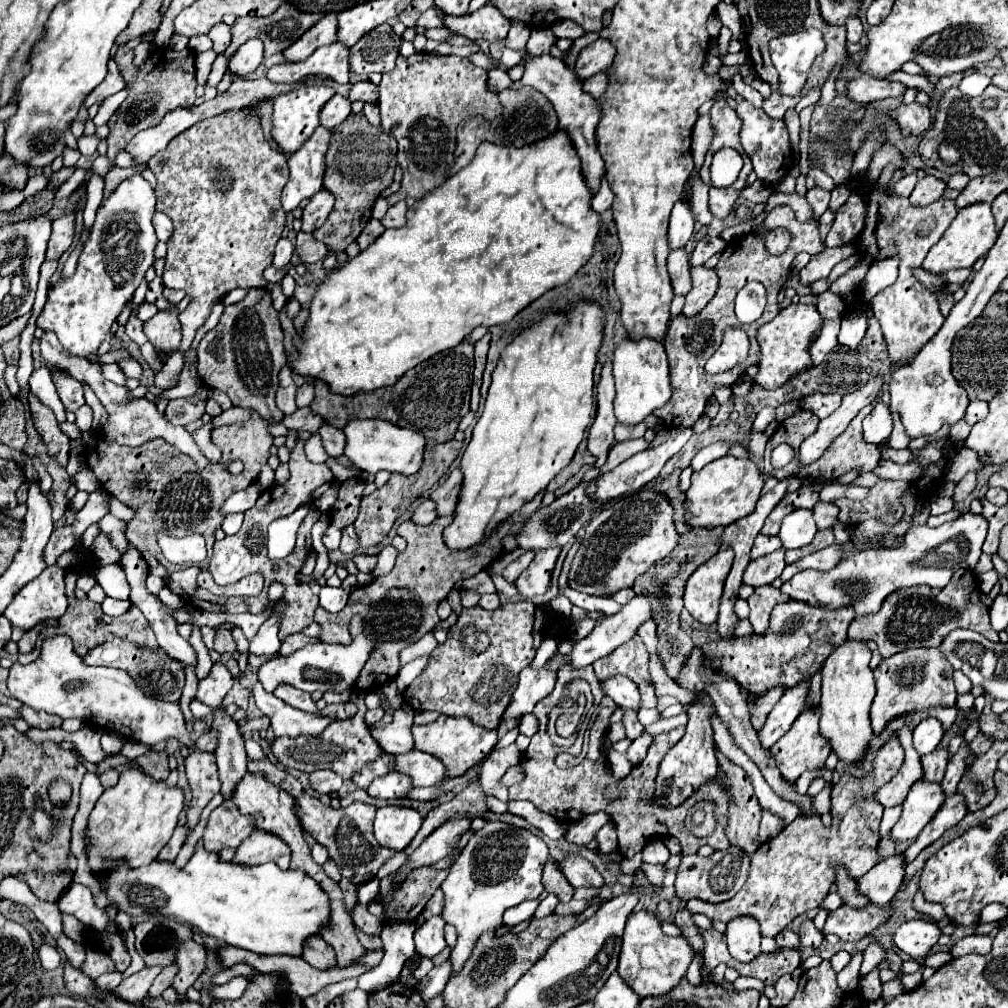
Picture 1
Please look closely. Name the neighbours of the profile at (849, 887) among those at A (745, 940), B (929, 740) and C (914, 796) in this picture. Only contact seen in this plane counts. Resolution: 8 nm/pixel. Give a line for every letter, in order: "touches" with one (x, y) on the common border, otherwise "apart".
A: apart
B: apart
C: apart

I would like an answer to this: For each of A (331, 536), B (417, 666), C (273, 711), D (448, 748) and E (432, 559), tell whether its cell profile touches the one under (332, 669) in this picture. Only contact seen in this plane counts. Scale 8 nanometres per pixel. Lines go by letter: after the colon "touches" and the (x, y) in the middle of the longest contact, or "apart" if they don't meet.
A: apart
B: apart
C: touches (264, 688)
D: apart
E: touches (371, 653)

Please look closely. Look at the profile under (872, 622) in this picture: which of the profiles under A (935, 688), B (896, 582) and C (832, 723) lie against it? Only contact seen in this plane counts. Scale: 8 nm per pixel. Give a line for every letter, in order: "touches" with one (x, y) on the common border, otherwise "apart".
A: touches (902, 651)
B: touches (891, 593)
C: touches (856, 640)

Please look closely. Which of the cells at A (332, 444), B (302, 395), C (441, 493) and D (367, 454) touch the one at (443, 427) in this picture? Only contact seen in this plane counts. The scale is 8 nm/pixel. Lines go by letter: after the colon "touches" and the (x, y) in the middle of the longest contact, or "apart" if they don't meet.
A: touches (333, 425)
B: touches (314, 394)
C: apart
D: touches (390, 423)

